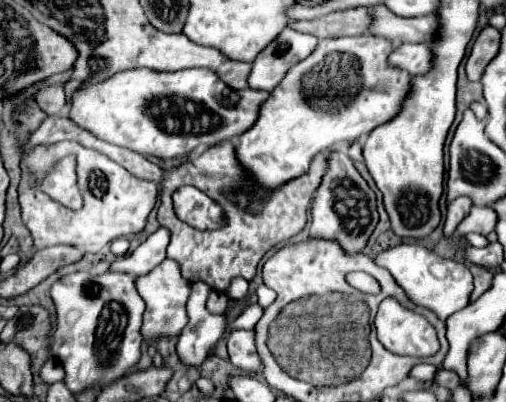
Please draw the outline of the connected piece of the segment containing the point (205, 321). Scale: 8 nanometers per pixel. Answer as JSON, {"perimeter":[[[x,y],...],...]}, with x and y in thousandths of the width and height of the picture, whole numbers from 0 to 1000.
{"perimeter":[[[401,699],[377,709],[377,731],[370,749],[374,803],[350,848],[354,898],[370,913],[397,908],[409,893],[417,863],[453,813],[441,784],[421,784],[409,774],[405,754],[415,726],[417,716]]]}

